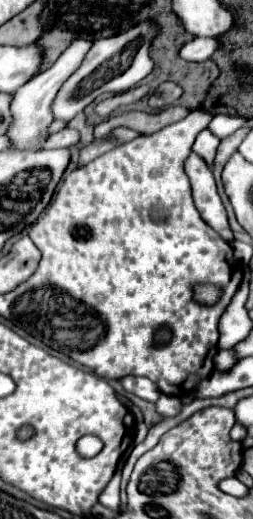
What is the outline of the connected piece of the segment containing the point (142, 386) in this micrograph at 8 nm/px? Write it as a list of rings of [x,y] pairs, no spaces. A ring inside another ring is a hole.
[[[124,376],[124,378],[120,378],[120,384],[126,392],[136,394],[138,398],[144,398],[150,402],[156,402],[160,396],[160,390],[154,386],[154,382],[150,382],[148,378],[142,378],[142,376]]]

